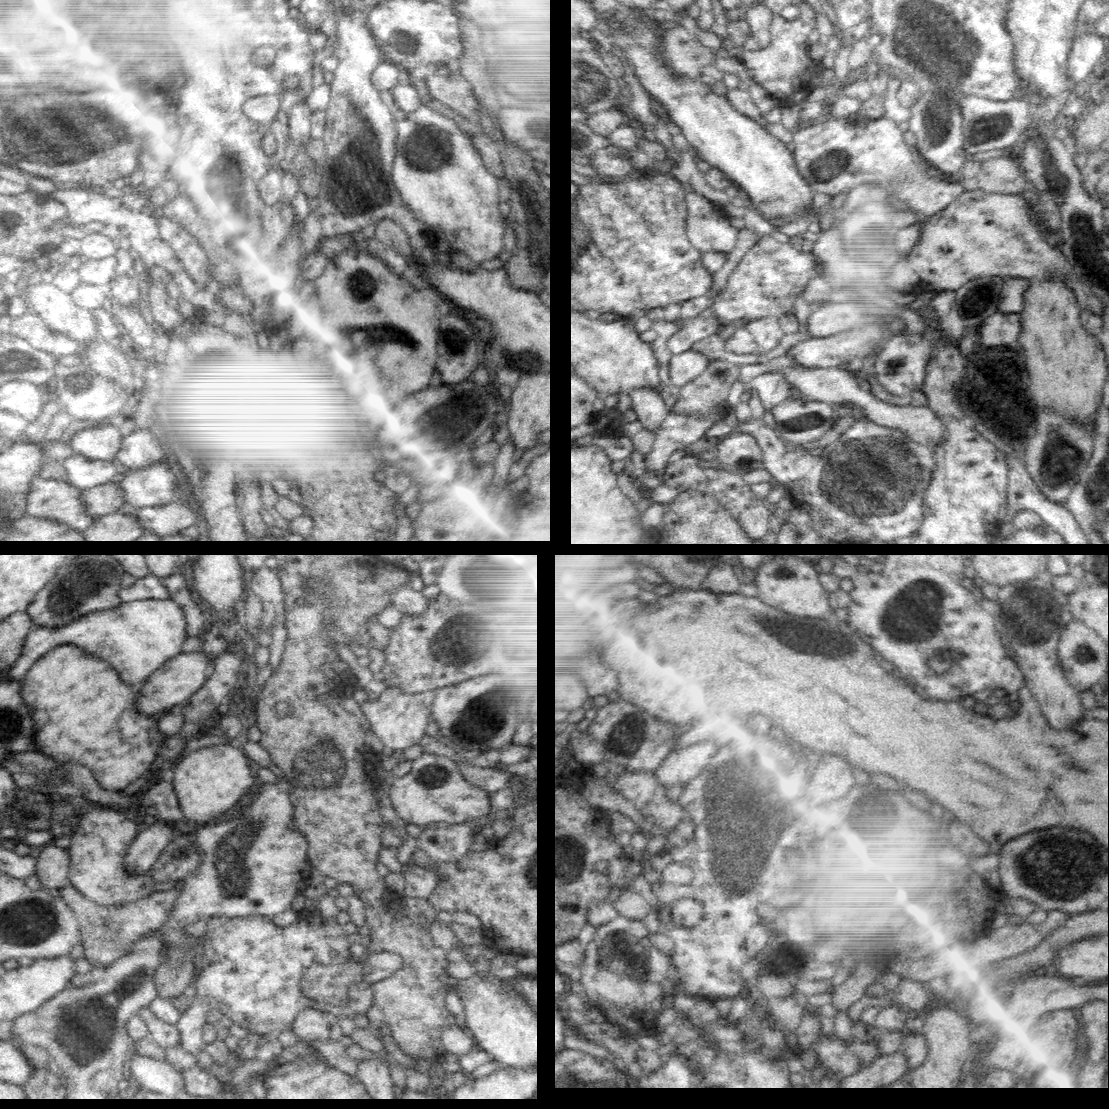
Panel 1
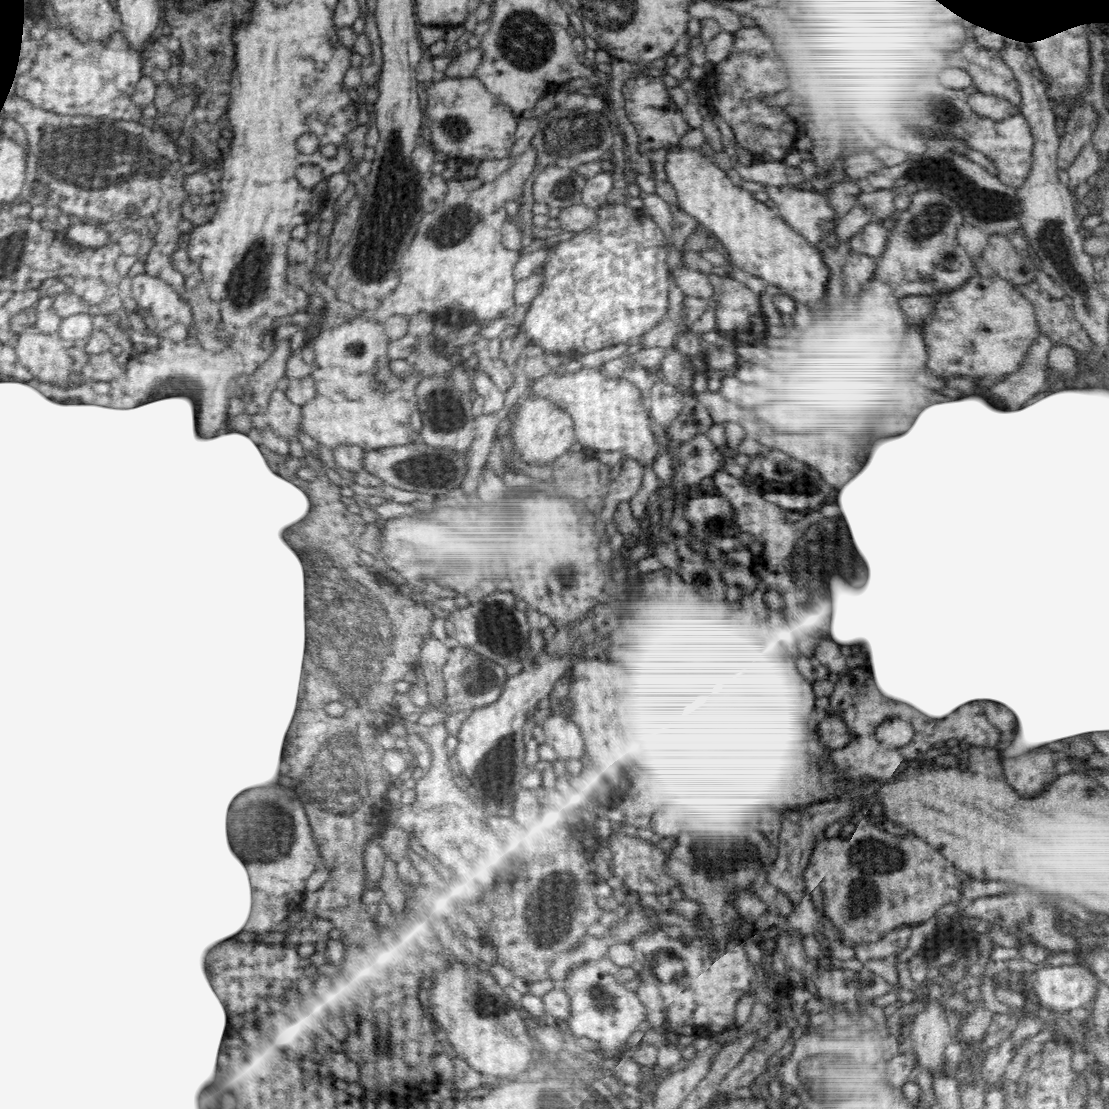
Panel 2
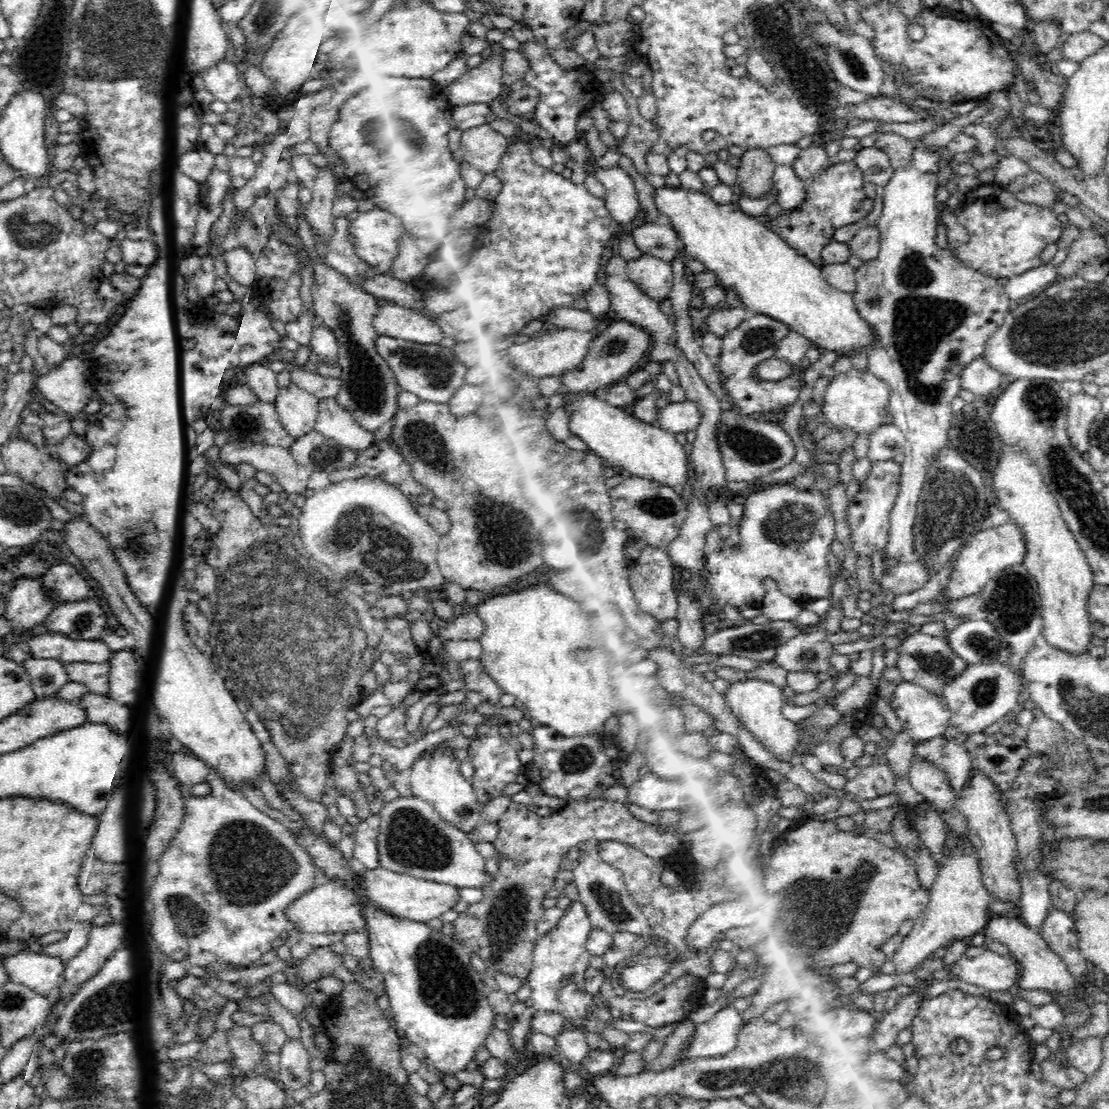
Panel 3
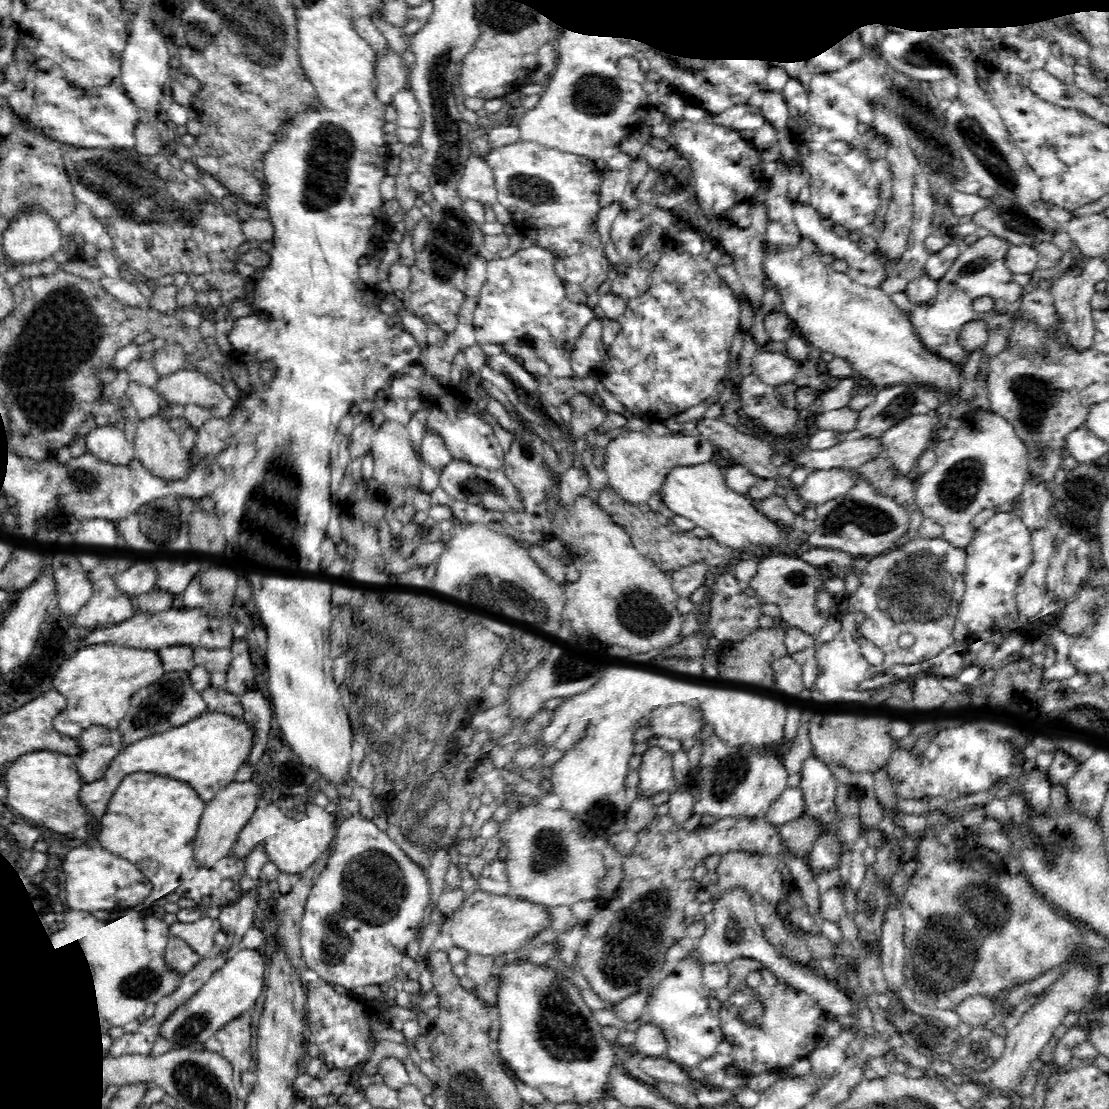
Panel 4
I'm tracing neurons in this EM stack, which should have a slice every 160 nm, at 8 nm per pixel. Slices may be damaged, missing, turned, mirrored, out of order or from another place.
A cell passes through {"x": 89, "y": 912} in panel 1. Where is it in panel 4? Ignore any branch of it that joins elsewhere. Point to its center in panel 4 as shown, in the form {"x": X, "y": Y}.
{"x": 235, "y": 1043}

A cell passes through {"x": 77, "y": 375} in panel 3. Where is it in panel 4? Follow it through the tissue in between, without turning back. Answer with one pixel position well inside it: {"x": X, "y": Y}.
{"x": 190, "y": 387}

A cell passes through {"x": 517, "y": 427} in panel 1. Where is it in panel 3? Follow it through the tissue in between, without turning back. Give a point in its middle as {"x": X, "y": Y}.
{"x": 552, "y": 355}

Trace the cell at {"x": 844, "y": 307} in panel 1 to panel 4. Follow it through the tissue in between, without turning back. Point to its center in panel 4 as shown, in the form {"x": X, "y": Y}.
{"x": 905, "y": 442}

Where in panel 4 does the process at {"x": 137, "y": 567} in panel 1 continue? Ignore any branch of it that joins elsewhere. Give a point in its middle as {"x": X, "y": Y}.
{"x": 218, "y": 664}

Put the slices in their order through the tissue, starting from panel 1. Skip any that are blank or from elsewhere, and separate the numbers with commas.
1, 2, 4, 3

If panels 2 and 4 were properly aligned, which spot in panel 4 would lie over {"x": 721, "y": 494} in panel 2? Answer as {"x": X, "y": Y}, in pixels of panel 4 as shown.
{"x": 801, "y": 553}

